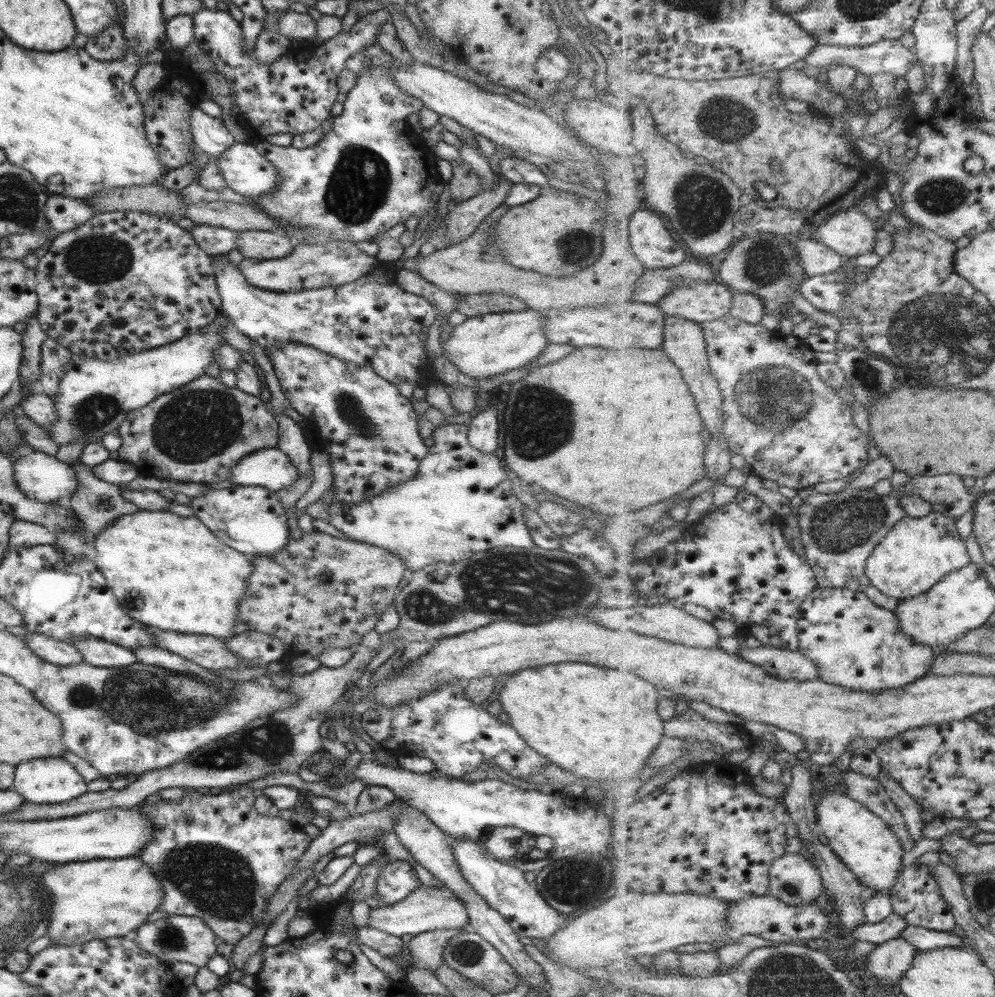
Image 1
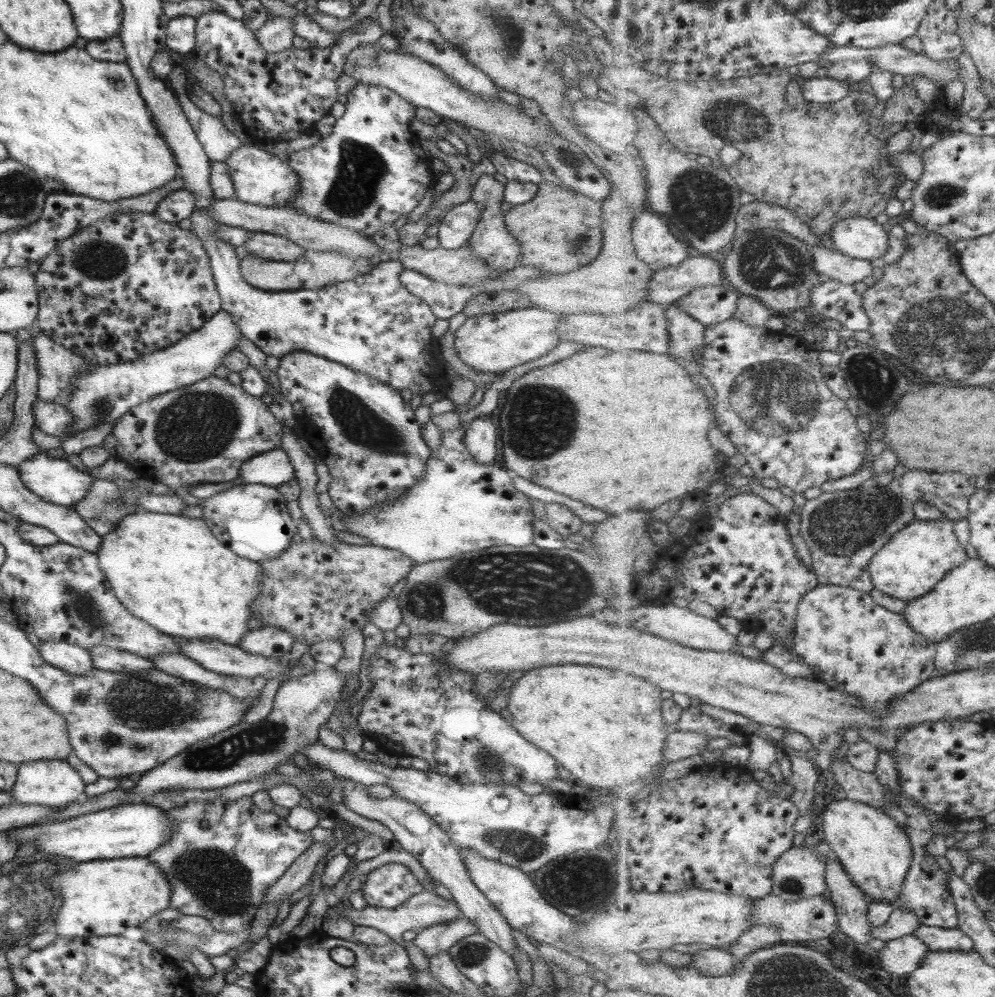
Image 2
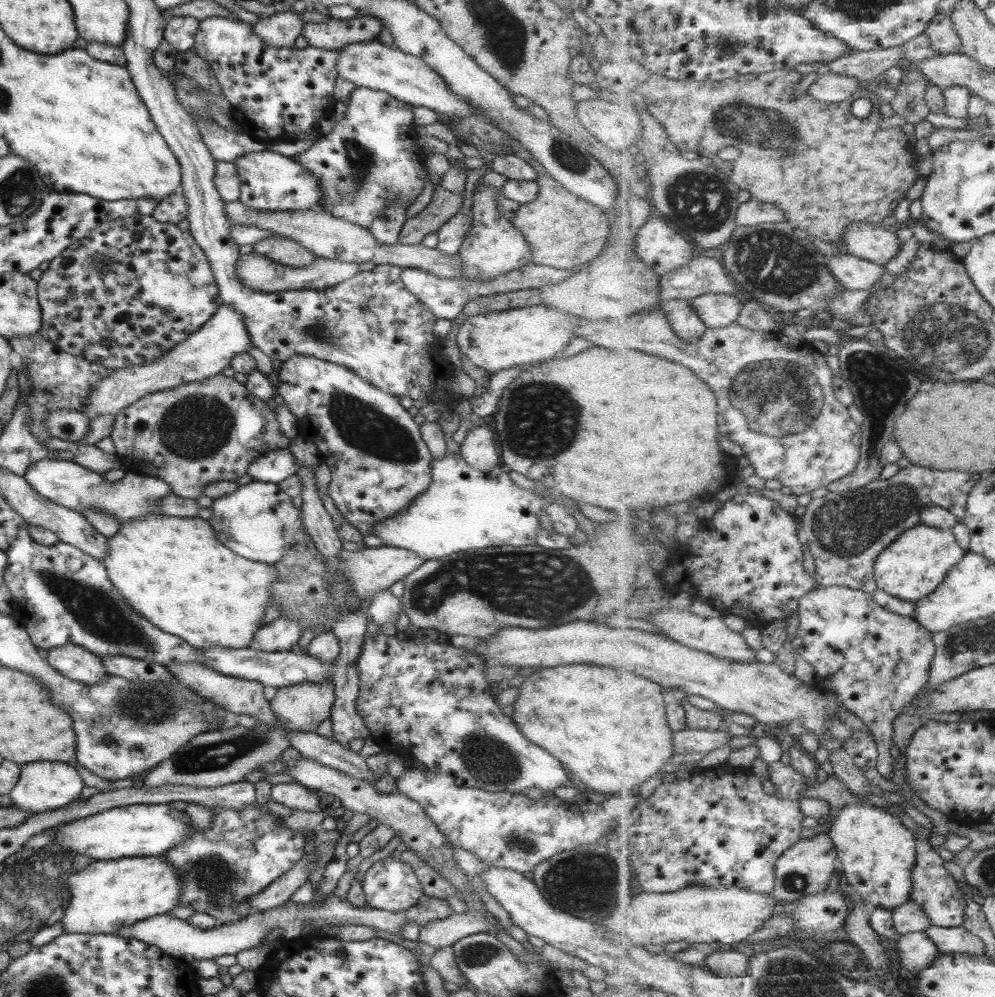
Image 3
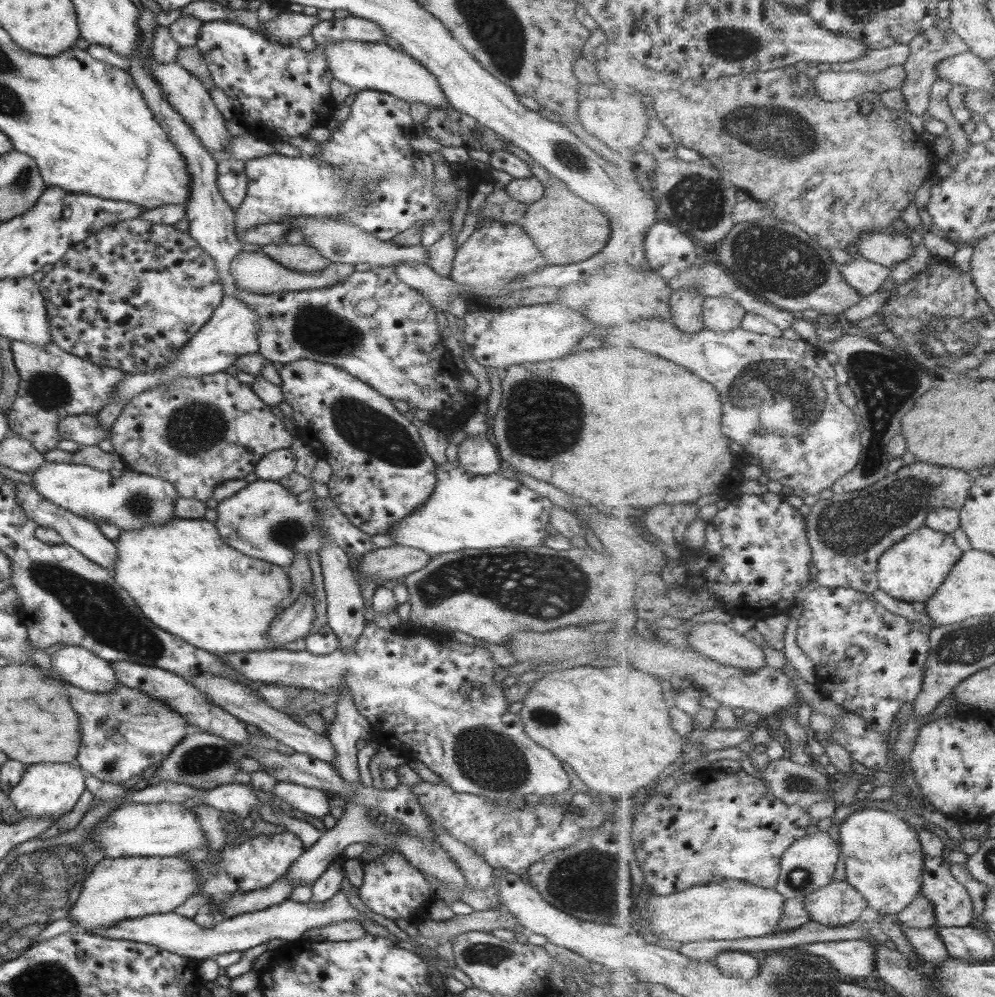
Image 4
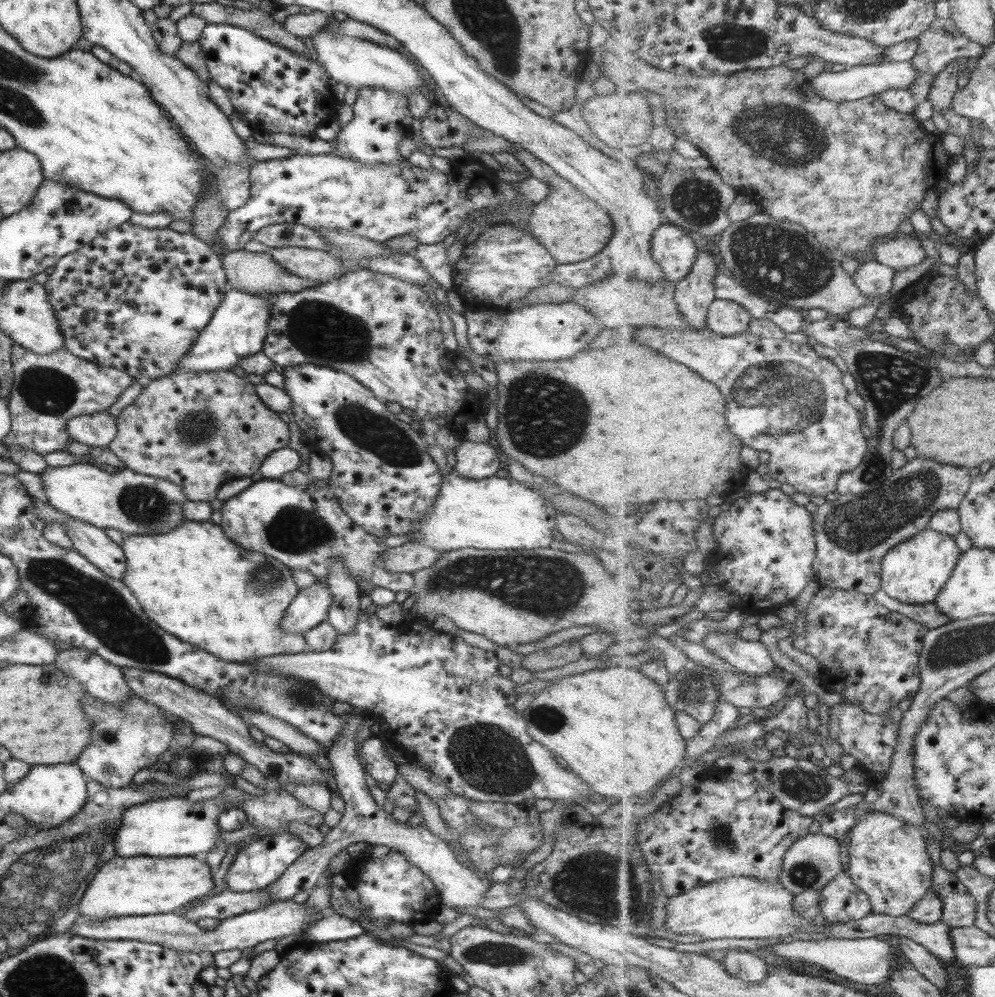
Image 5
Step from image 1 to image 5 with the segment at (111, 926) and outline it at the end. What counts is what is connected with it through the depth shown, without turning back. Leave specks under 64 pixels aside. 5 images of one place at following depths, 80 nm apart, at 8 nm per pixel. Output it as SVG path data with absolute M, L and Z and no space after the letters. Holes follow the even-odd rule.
M113 857L94 872L93 880L78 902L78 915L89 920L119 916L145 916L178 912L185 904L202 898L213 888L203 857Z

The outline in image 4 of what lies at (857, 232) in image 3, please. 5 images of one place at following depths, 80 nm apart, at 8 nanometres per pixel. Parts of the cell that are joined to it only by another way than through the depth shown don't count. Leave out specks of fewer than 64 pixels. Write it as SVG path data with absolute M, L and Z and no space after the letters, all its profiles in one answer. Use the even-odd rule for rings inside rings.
M907 231L873 232L860 238L853 253L890 268L905 262L913 254L913 242L907 238Z

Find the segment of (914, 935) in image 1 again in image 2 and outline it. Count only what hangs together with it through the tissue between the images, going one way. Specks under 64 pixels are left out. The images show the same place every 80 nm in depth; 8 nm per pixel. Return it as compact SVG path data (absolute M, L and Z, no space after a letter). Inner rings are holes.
M921 925L914 935L927 944L931 951L973 951L975 940L959 928Z

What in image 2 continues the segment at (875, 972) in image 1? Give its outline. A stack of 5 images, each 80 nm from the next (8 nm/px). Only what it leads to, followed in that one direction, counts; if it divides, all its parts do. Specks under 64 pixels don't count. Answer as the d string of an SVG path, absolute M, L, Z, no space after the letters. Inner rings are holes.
M914 933L888 941L879 954L882 969L891 975L903 976L917 970L930 948Z

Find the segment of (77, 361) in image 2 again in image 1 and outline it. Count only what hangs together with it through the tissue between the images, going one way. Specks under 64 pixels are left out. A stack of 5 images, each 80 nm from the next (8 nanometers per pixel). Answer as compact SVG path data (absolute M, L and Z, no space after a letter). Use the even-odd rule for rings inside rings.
M46 338L40 346L41 360L39 365L40 377L44 392L50 399L57 392L57 383L62 373L64 364L71 354L69 350L63 348L57 341Z

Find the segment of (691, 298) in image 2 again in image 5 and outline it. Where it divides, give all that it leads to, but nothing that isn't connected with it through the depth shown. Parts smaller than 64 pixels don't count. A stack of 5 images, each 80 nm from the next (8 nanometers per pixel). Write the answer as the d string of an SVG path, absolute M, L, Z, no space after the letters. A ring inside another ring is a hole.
M715 299L708 310L707 328L720 335L733 336L749 331L752 314L734 300Z

